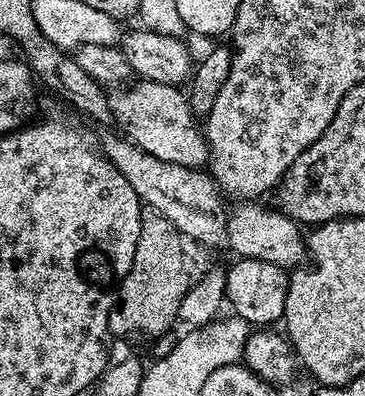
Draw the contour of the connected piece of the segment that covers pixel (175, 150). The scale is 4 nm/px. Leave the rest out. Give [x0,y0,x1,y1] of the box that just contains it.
[111,79,209,169]

